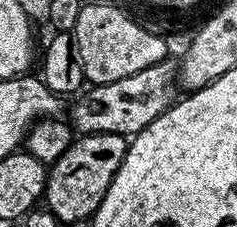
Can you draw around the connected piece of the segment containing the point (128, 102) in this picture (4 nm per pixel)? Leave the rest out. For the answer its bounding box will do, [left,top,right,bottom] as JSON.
[68,60,179,136]

